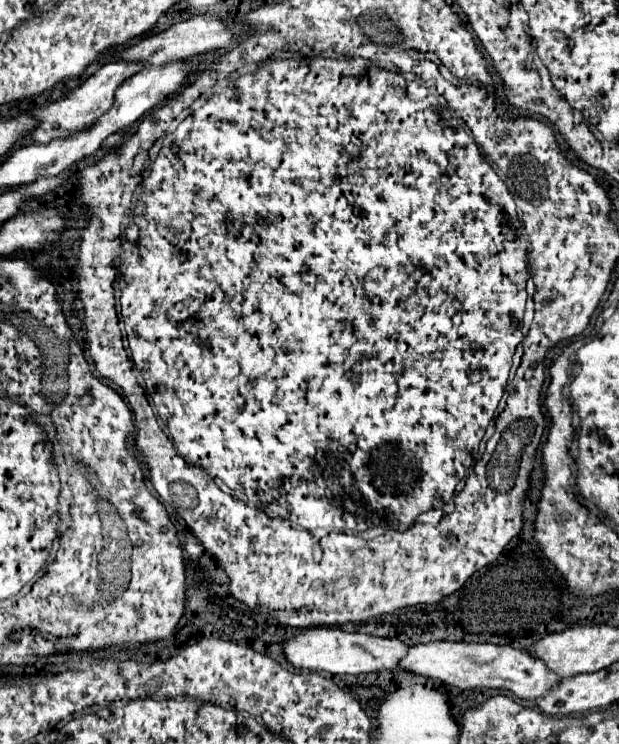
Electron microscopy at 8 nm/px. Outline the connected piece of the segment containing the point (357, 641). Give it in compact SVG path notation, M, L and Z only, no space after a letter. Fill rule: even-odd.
M316 627L300 633L284 643L286 659L298 667L308 671L328 671L332 675L362 675L362 673L378 673L378 671L404 671L400 661L406 657L410 645L400 639L384 639L364 633L346 633L342 629L326 629Z

